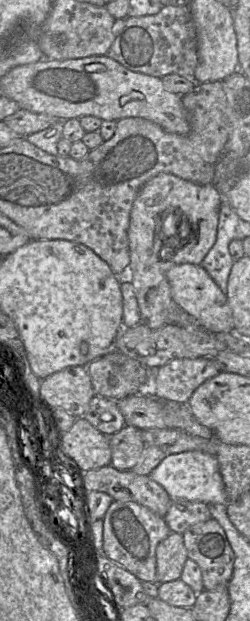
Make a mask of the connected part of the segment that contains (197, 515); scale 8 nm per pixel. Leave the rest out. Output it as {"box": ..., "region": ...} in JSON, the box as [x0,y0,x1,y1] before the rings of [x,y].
{"box":[164,501,212,535],"region":[[[173,501],[164,521],[171,533],[183,535],[191,527],[212,519],[209,505],[188,501]]]}

